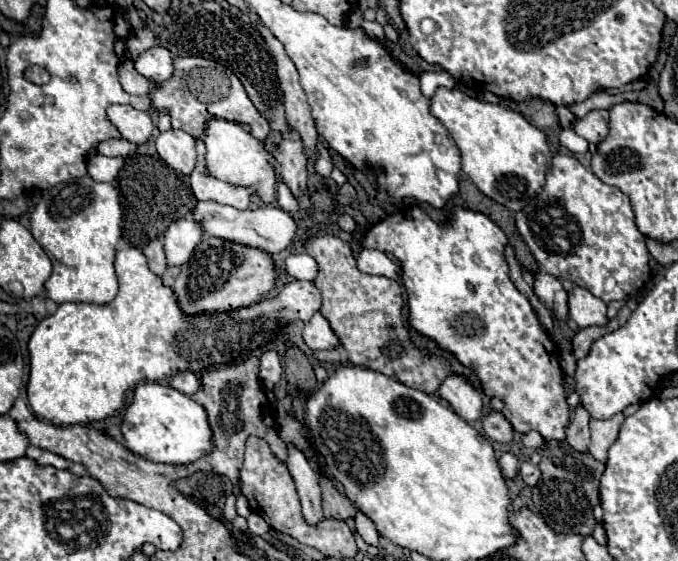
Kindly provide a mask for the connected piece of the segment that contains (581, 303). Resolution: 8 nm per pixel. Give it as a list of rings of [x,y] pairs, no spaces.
[[[575,286],[569,292],[569,318],[579,326],[603,326],[607,322],[607,304],[601,298],[595,298],[589,290]]]

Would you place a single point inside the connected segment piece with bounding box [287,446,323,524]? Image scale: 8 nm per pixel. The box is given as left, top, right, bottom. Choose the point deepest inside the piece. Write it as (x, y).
(305, 477)

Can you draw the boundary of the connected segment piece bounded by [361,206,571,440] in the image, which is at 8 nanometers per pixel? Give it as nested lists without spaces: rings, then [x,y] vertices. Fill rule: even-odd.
[[[415,206],[407,212],[395,212],[387,218],[383,218],[381,222],[377,222],[363,238],[361,242],[361,248],[371,248],[371,250],[385,250],[389,254],[395,256],[395,260],[401,264],[401,278],[403,278],[403,284],[405,284],[405,290],[407,290],[407,304],[409,304],[409,324],[415,332],[419,332],[421,336],[433,340],[441,350],[447,350],[451,352],[465,368],[471,368],[481,386],[483,386],[483,392],[489,394],[489,396],[495,396],[495,398],[501,398],[505,402],[503,406],[503,416],[509,420],[509,424],[513,426],[513,430],[519,434],[519,436],[525,436],[527,432],[531,430],[537,430],[545,440],[565,440],[565,428],[569,424],[569,416],[571,416],[571,410],[569,410],[569,404],[565,400],[565,390],[563,390],[563,370],[559,366],[559,352],[557,352],[557,346],[553,344],[553,340],[549,338],[549,334],[541,328],[541,322],[539,322],[539,316],[537,312],[533,310],[533,306],[529,304],[529,300],[513,286],[513,282],[509,280],[509,268],[507,268],[507,262],[503,258],[503,248],[507,244],[507,236],[503,234],[503,230],[485,214],[481,212],[473,212],[473,210],[467,210],[467,208],[461,208],[461,206],[455,206],[447,218],[445,224],[437,224],[429,218],[429,214]]]

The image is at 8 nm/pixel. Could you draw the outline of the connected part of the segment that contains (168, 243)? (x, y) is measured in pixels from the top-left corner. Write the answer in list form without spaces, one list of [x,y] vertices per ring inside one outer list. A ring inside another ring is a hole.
[[[181,218],[171,222],[169,230],[163,236],[163,248],[165,248],[165,258],[169,266],[181,266],[187,262],[187,258],[193,254],[195,246],[201,240],[201,226],[193,220]]]

